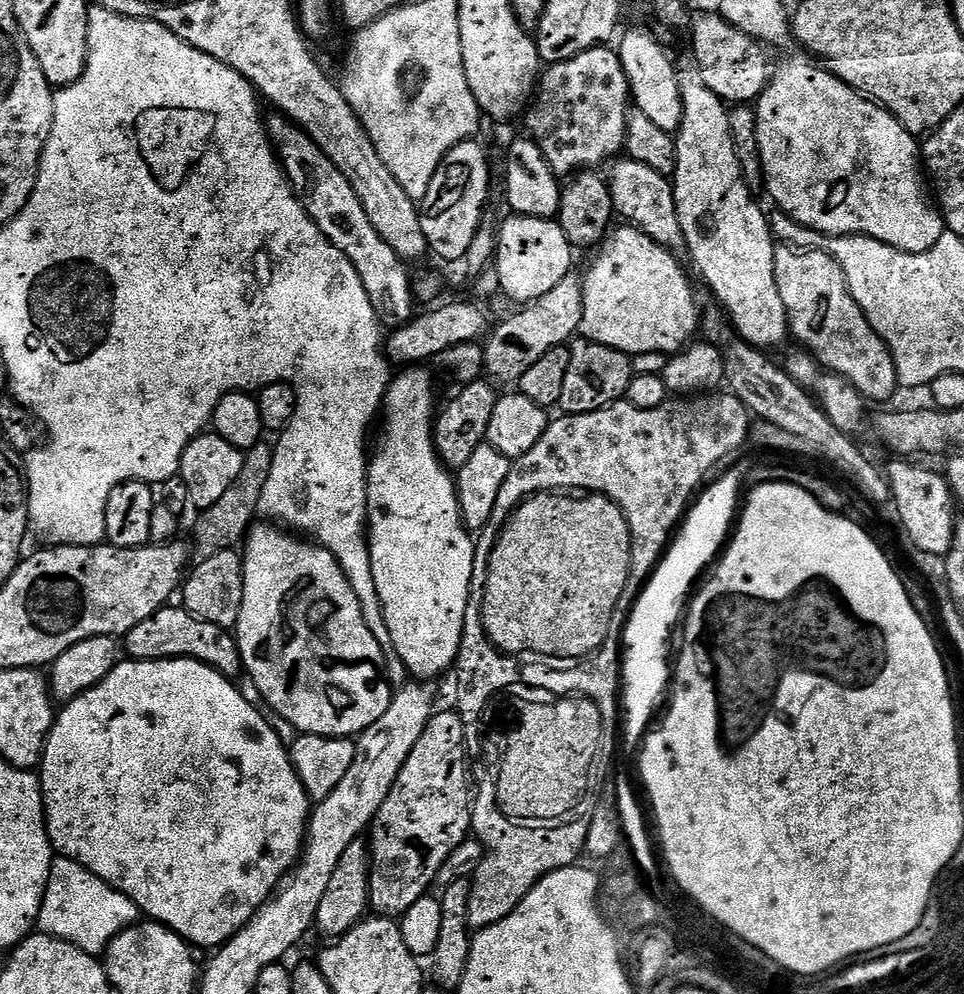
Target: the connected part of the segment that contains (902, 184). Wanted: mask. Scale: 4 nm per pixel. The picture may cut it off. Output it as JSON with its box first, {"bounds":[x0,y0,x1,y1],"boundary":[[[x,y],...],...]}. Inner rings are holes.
{"bounds":[756,56,946,252],"boundary":[[[792,56],[784,65],[777,67],[772,74],[772,81],[768,87],[760,93],[756,109],[756,133],[758,134],[758,146],[760,147],[760,161],[764,167],[764,188],[772,195],[775,207],[794,218],[802,226],[810,230],[818,230],[827,236],[869,236],[880,240],[884,244],[894,246],[903,252],[925,252],[938,242],[938,238],[946,230],[943,215],[935,203],[928,204],[930,192],[927,187],[920,188],[920,172],[922,176],[922,148],[917,137],[904,129],[904,124],[888,111],[883,104],[876,103],[865,93],[855,89],[846,80],[841,80],[835,71],[827,67],[819,68],[815,59],[807,60],[804,56]]]}

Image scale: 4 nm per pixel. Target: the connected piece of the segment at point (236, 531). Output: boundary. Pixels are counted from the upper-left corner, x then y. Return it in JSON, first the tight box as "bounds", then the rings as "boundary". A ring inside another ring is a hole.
{"bounds":[190,442,273,561],"boundary":[[[267,442],[247,449],[244,452],[242,474],[238,474],[234,486],[230,486],[230,490],[226,490],[226,494],[222,494],[222,498],[218,498],[214,506],[203,509],[197,515],[200,517],[196,520],[196,529],[192,532],[192,540],[190,539],[190,548],[197,561],[214,558],[214,554],[233,551],[257,523],[262,490],[266,490],[266,482],[270,482],[273,451],[273,445]]]}

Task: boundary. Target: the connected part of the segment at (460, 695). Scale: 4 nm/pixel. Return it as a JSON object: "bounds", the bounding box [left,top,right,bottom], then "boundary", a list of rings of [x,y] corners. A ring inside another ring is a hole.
{"bounds":[454,574,522,718],"boundary":[[[477,574],[470,582],[470,598],[466,606],[466,622],[462,626],[462,642],[460,653],[456,655],[454,673],[456,672],[456,704],[461,716],[471,718],[482,710],[484,702],[490,694],[504,694],[512,690],[500,690],[510,682],[522,680],[518,672],[518,663],[510,657],[504,657],[502,652],[491,643],[483,624],[483,598],[485,577]]]}

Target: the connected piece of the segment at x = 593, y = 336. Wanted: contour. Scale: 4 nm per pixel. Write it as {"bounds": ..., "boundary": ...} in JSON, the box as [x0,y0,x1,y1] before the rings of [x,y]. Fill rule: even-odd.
{"bounds":[579,226,702,357],"boundary":[[[631,226],[620,227],[624,228],[618,229],[619,227],[617,227],[615,231],[605,239],[604,243],[599,245],[598,251],[595,253],[597,256],[596,261],[592,264],[592,269],[590,269],[588,273],[586,271],[583,273],[584,309],[582,310],[582,322],[580,323],[579,335],[583,337],[583,339],[593,340],[602,346],[610,346],[619,352],[626,352],[629,357],[637,356],[638,354],[658,354],[659,352],[669,354],[683,352],[685,348],[689,347],[689,345],[697,339],[698,333],[701,331],[702,304],[696,301],[696,292],[692,289],[692,284],[688,281],[688,276],[684,273],[683,266],[676,261],[679,260],[677,253],[671,252],[668,248],[664,248],[661,244],[656,242],[654,238],[650,238],[645,232],[640,231],[639,228]]]}

